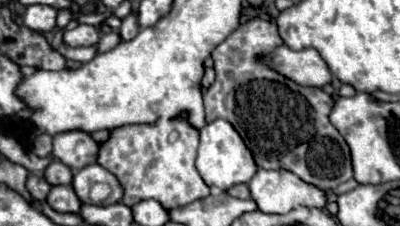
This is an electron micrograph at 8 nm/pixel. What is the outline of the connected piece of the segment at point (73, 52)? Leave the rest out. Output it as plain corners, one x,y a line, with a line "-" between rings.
60,45
58,49
66,59
72,59
72,61
92,61
94,55
96,55
96,47
70,47
70,45

